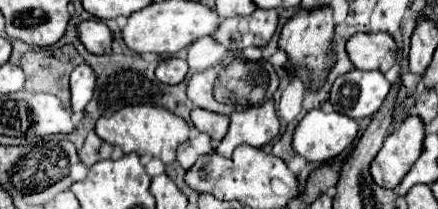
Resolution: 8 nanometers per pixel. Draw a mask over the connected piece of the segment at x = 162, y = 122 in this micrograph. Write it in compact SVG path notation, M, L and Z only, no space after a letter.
M128 106L120 112L114 112L110 118L100 118L96 122L96 134L112 144L120 146L124 154L136 152L138 156L152 156L162 160L164 164L172 164L176 160L176 148L190 138L190 128L184 120L178 116L172 116L172 112L164 108L152 108L152 106Z

